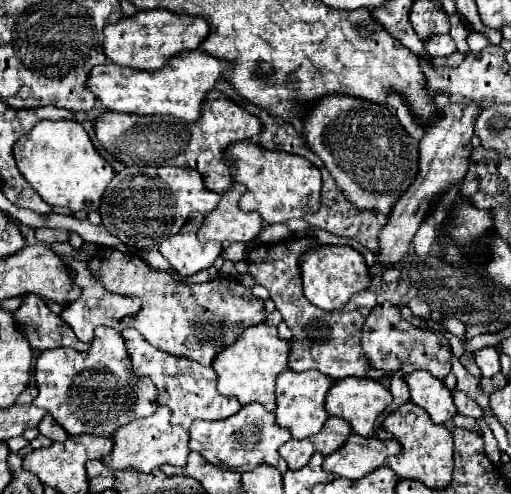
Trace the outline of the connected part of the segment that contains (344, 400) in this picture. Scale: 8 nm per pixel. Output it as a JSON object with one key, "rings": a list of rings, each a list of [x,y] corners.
{"rings":[[[346,377],[346,379],[340,379],[332,385],[332,389],[328,391],[328,397],[326,397],[326,411],[330,415],[336,415],[336,417],[342,417],[344,421],[350,423],[352,431],[362,435],[362,437],[372,437],[374,435],[374,421],[378,419],[378,415],[382,415],[392,403],[392,395],[390,391],[374,381],[374,379],[368,379],[368,377]]]}

